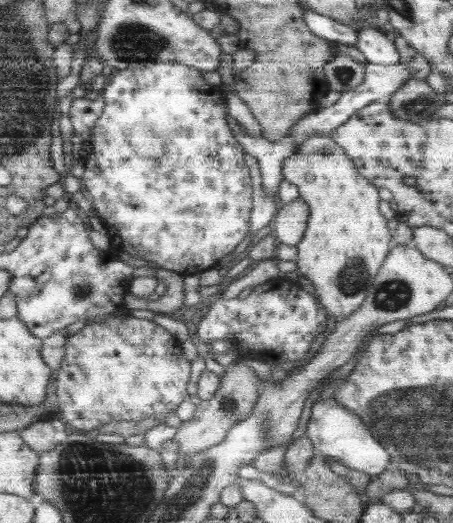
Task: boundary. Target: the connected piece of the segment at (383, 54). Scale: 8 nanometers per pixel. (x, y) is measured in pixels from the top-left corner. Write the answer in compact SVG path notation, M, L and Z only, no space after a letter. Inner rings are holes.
M363 27L358 30L357 49L363 53L368 63L397 65L401 63L401 53L397 45L387 39L383 30Z

